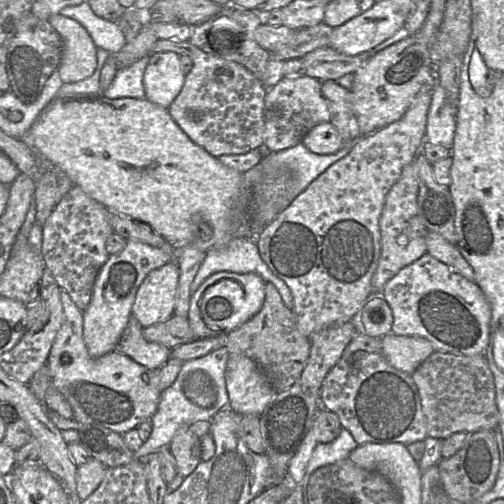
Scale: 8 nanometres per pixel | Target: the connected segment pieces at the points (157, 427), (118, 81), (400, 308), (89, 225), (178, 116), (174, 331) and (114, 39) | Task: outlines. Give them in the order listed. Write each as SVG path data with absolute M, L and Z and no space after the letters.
M225 346L202 357L183 362L175 381L161 392L158 408L151 417L151 434L134 452L137 460L145 460L157 451L169 447L172 438L181 427L190 426L196 421L210 421L219 410L228 407L225 369L229 355Z
M145 56L128 67L119 68L112 83L102 95L111 99L146 98L143 77L148 63L149 56Z
M428 253L401 269L379 295L392 311L393 334L424 338L436 352L484 355L491 320L491 309L485 295L475 282L467 280Z
M75 185L43 225L41 256L45 267L81 311L89 305L95 279L110 256L106 241L113 232L108 209Z
M158 39L152 48L152 53L157 52L175 52L179 56L187 55L192 59L193 68L186 75L181 92L167 110L194 143L214 157L239 155L254 149L263 149L264 106L268 89L251 71L237 62L206 53L189 41Z
M174 314L167 321L146 327L143 336L149 342L155 342L174 349L180 345L195 341L188 317Z
M87 1L64 7L59 13L78 21L88 31L97 48L103 48L112 55L118 53L127 43L118 22L96 15Z

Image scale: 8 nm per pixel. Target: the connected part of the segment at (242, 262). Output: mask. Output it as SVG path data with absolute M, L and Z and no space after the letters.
M239 236L224 246L210 249L191 284L192 294L209 276L221 271L260 275L265 282L274 284L284 304L292 309L293 296L289 287L263 261L253 237Z

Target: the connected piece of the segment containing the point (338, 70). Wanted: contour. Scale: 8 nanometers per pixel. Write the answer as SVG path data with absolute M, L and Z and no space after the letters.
M331 47L315 49L301 58L305 75L320 81L336 81L345 74L355 73L367 60L367 54L342 54Z

